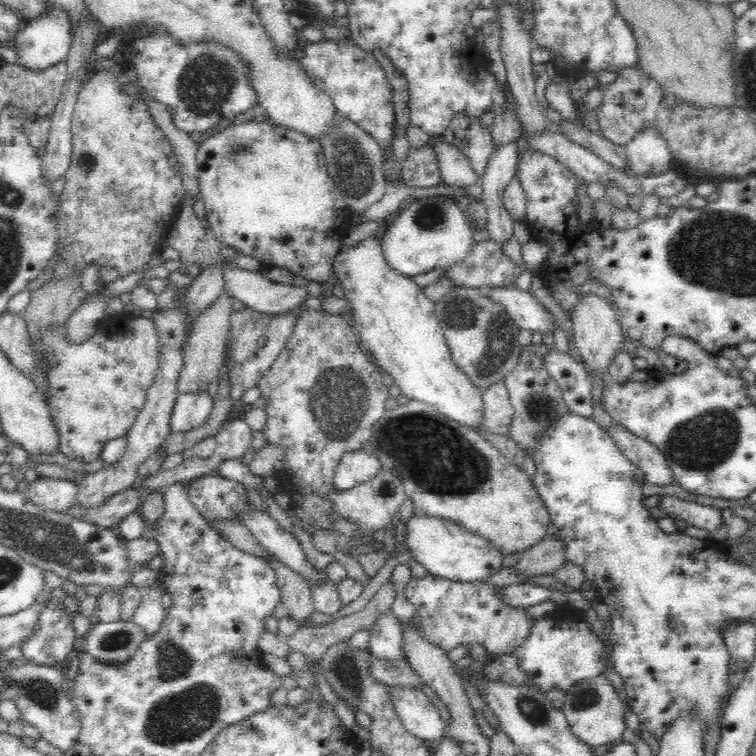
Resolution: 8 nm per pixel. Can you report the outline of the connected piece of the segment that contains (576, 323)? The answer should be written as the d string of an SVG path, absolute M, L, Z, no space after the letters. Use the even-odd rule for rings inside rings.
M594 294L583 295L574 304L571 315L573 340L578 358L583 360L583 364L590 372L602 375L611 362L611 359L623 348L623 334L621 324L614 312L613 305Z

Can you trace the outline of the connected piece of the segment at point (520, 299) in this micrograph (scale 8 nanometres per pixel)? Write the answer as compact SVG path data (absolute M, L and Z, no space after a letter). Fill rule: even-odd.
M517 286L485 290L490 299L499 302L506 309L507 314L521 329L541 334L553 334L557 328L562 330L548 308L531 296L529 292L518 290Z

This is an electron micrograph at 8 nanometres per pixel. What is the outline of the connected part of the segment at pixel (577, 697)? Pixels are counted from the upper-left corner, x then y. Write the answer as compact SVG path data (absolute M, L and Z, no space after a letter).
M603 674L580 680L565 693L565 704L561 709L568 720L572 733L584 744L604 746L619 742L626 727L627 702L620 698L611 681Z

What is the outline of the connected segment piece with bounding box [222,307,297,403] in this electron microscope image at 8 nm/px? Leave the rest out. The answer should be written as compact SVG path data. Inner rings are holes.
M250 307L230 312L230 328L226 336L222 366L227 366L226 375L230 381L230 398L234 402L238 403L242 392L252 388L256 380L273 366L284 349L288 336L292 334L296 319L292 310L277 315L258 312Z

